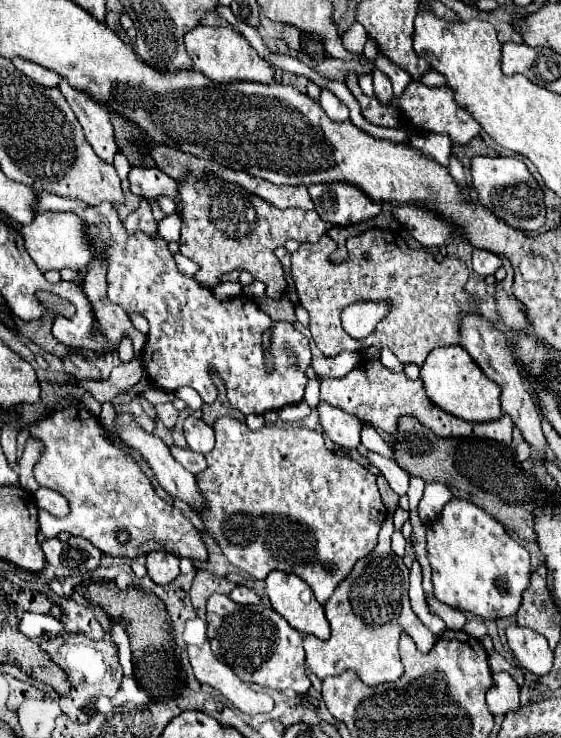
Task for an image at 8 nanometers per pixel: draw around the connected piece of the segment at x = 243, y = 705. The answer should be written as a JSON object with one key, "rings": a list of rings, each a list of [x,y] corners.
{"rings":[[[204,642],[204,646],[200,648],[188,646],[188,658],[190,658],[196,680],[200,684],[208,684],[216,688],[240,712],[254,716],[254,714],[270,712],[274,708],[274,700],[270,698],[270,694],[254,692],[248,684],[244,684],[226,664],[222,664],[214,656],[208,642]]]}

